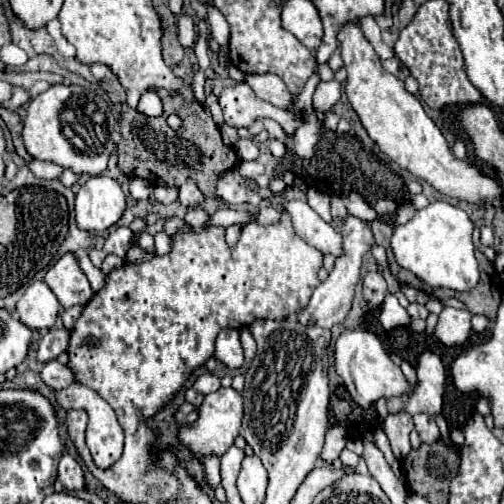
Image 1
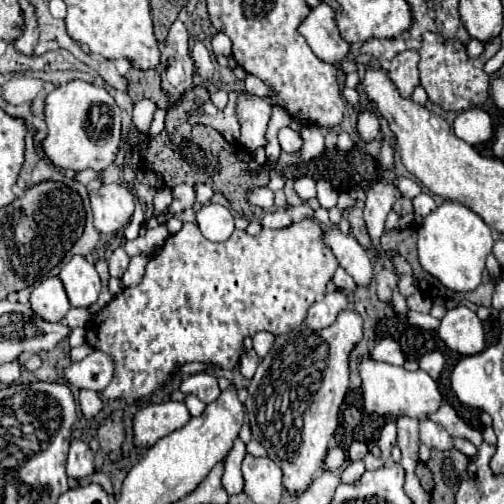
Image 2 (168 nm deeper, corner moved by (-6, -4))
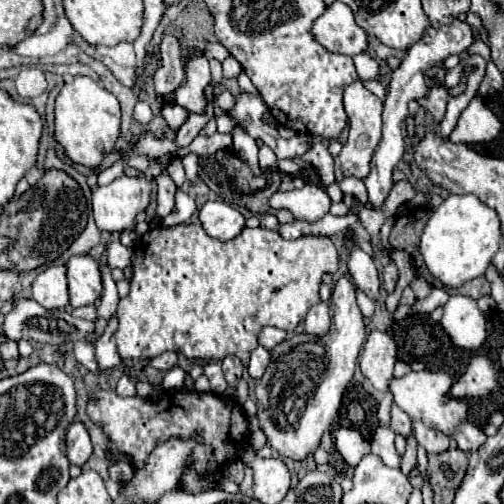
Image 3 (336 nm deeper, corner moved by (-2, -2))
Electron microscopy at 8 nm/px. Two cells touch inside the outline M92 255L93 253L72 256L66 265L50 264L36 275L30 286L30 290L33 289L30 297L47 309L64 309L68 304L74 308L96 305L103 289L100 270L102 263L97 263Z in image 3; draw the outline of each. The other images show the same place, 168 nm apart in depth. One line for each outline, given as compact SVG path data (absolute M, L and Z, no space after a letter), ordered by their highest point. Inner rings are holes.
M75 255L66 263L70 305L74 308L96 305L101 298L102 263L97 263L92 255Z
M50 264L30 286L30 297L47 309L64 309L70 304L66 265Z

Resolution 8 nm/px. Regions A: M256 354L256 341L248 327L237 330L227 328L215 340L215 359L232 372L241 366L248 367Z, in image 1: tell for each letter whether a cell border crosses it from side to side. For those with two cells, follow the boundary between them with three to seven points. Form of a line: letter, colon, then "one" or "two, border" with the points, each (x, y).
A: two, border (240, 330), (239, 339), (243, 350), (244, 365)

